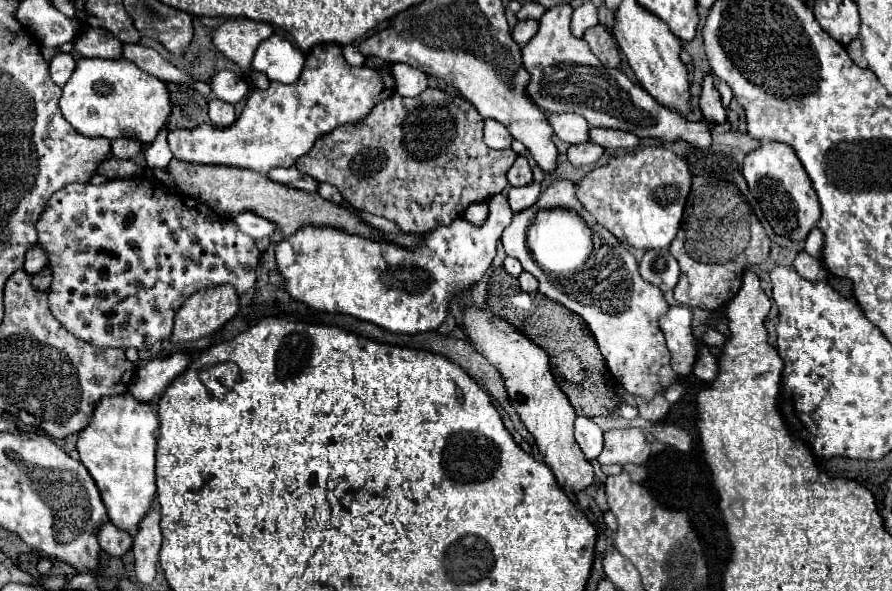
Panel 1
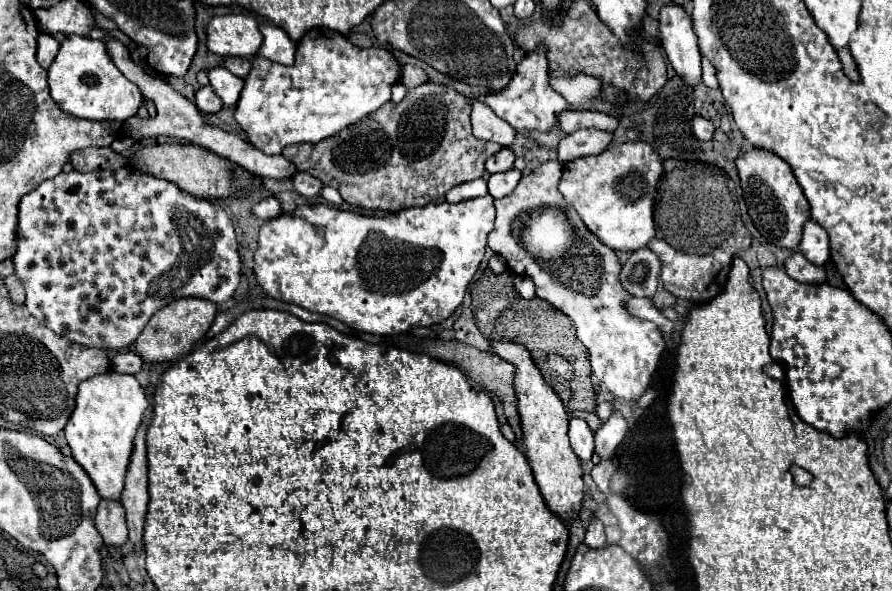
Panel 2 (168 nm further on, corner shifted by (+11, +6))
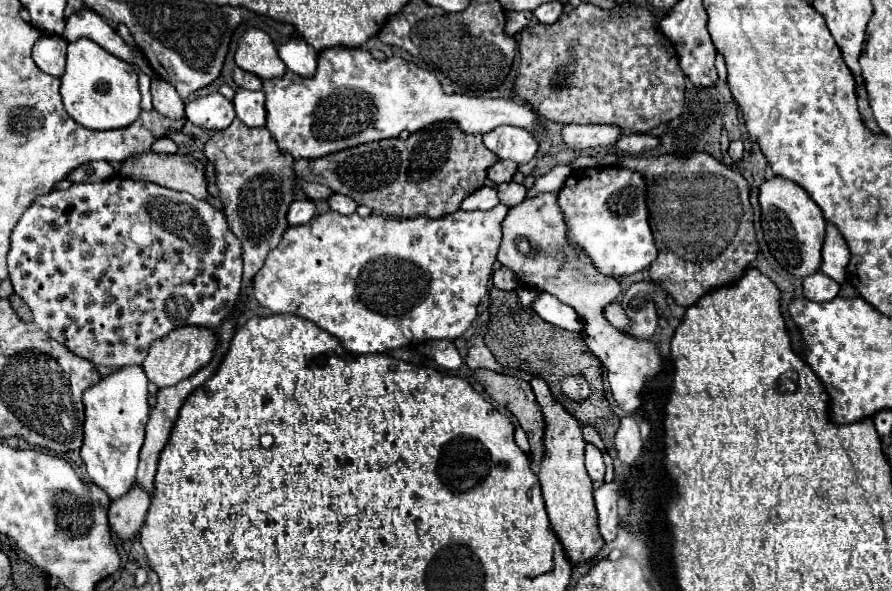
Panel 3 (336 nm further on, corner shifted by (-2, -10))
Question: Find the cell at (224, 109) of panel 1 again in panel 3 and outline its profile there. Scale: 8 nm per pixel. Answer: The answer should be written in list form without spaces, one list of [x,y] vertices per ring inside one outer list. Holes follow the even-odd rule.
[[[220,92],[196,98],[186,104],[186,116],[192,124],[204,130],[222,130],[232,124],[236,118],[234,104],[226,100]]]

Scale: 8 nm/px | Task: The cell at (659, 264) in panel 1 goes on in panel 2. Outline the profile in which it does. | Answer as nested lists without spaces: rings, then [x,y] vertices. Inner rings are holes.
[[[641,248],[635,250],[631,258],[623,264],[621,284],[633,296],[651,298],[657,290],[659,274],[661,274],[661,260],[649,248]]]

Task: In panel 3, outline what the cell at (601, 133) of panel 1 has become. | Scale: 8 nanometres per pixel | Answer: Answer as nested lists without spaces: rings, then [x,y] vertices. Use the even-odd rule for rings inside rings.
[[[568,124],[562,128],[562,140],[566,142],[568,148],[580,152],[588,148],[598,148],[598,146],[614,146],[616,140],[620,138],[622,130],[606,124],[598,126],[576,126]]]

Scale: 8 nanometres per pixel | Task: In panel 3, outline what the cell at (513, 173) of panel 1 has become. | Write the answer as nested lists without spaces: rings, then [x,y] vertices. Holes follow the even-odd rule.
[[[498,160],[496,164],[492,164],[490,168],[488,168],[488,180],[492,182],[492,184],[500,184],[500,182],[510,182],[512,180],[512,176],[514,176],[514,172],[516,172],[516,164],[512,164],[512,162],[508,162],[508,160]]]

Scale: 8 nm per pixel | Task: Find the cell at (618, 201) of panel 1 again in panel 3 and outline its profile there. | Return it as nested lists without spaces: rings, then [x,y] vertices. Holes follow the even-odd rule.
[[[618,166],[574,170],[558,192],[558,206],[564,214],[568,242],[580,248],[600,274],[622,278],[648,268],[658,256],[648,226],[646,184],[640,174]]]

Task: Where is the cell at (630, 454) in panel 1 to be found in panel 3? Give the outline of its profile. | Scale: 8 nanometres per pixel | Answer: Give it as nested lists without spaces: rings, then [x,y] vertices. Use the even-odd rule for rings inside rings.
[[[624,416],[620,420],[620,428],[616,432],[616,452],[624,464],[632,464],[642,452],[642,438],[634,416]]]

